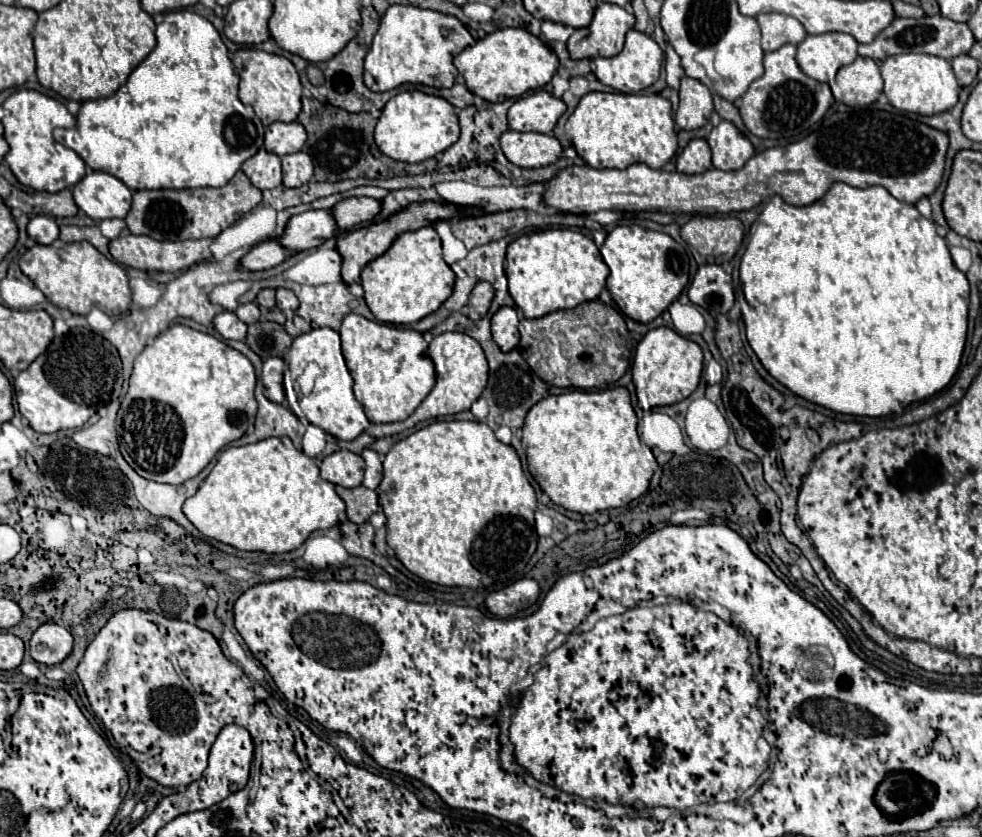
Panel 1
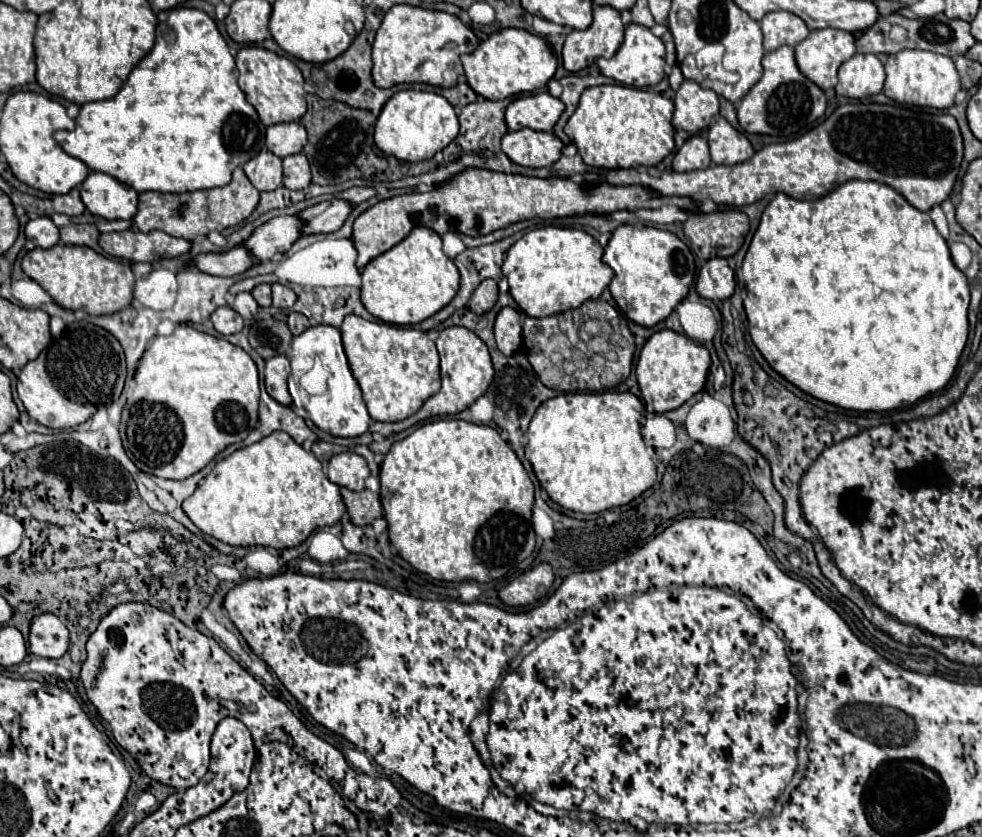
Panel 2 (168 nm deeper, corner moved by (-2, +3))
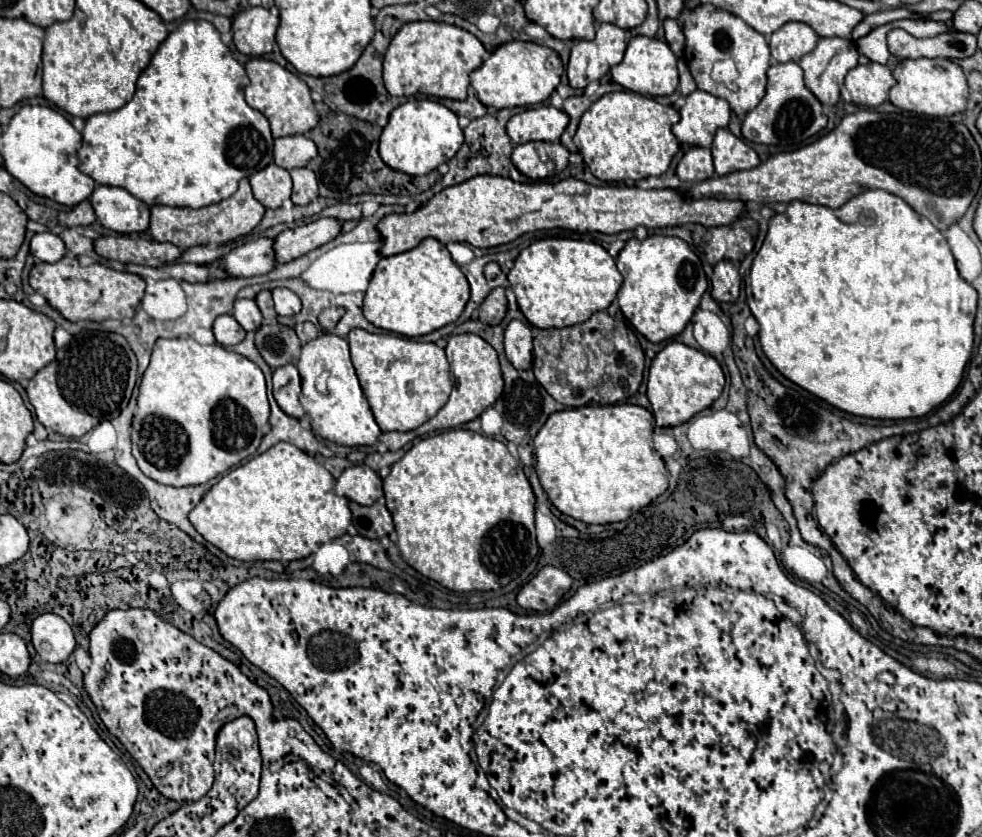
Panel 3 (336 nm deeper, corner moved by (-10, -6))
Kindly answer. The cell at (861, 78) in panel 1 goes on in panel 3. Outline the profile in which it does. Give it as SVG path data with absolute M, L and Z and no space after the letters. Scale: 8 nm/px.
M868 62L866 66L856 66L846 74L841 88L841 99L859 107L875 108L888 100L888 90L894 84L896 80L888 66Z

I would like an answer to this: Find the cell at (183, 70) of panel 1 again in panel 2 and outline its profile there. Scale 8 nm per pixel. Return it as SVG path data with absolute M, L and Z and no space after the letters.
M176 7L168 13L166 23L156 27L152 51L132 69L118 95L82 105L76 129L56 131L54 139L68 155L84 161L88 169L114 175L114 179L134 187L138 193L186 193L228 185L232 171L262 151L264 131L266 127L258 119L256 109L238 87L234 57L214 19L200 9Z

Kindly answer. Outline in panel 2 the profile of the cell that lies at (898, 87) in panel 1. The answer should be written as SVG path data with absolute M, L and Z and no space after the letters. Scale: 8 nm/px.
M904 49L888 57L886 61L886 81L884 81L884 95L906 105L918 107L934 107L934 109L948 109L954 105L960 87L960 75L954 67L954 61L940 53L920 51L920 49Z

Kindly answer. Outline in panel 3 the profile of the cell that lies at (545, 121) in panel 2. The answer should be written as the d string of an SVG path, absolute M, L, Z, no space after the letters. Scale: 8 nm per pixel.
M554 106L528 108L508 122L508 136L514 144L526 144L530 140L558 142L568 126L568 116Z

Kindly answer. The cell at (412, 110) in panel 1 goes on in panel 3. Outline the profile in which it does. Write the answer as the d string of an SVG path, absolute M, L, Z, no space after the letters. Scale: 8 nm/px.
M410 100L410 102L400 104L390 114L390 120L384 126L382 136L380 136L380 158L392 170L400 170L410 176L424 176L424 174L436 170L442 162L448 162L460 150L462 142L464 142L464 134L462 134L462 128L458 126L458 116L452 110L448 110L446 106L432 102L432 100Z

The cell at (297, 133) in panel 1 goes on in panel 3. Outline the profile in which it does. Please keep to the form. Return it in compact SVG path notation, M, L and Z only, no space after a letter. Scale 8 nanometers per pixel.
M286 136L274 140L274 162L280 168L304 168L312 158L316 158L316 154L316 144L308 136Z

